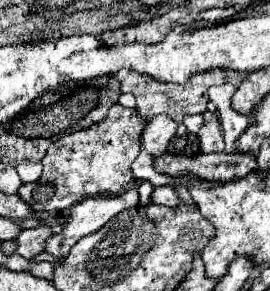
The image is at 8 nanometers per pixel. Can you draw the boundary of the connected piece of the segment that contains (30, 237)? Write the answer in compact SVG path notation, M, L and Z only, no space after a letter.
M40 225L38 229L32 229L32 231L22 231L18 237L16 237L16 253L22 255L24 259L32 259L34 255L42 253L42 243L44 239L50 237L50 227L46 225Z

